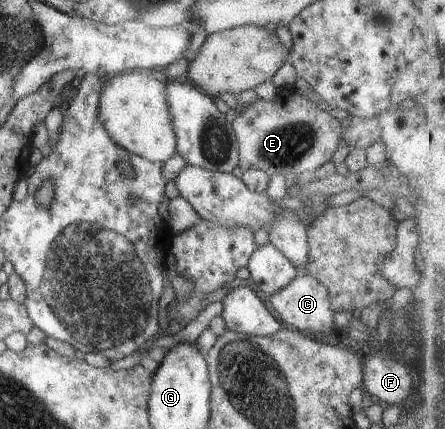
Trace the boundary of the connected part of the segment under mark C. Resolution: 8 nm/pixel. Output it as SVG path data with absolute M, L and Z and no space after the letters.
M301 273L295 276L287 285L284 285L280 290L277 290L269 297L273 311L277 313L277 317L291 325L295 330L302 333L310 334L317 331L325 331L334 329L332 305L328 296L327 288L319 283L309 273Z

